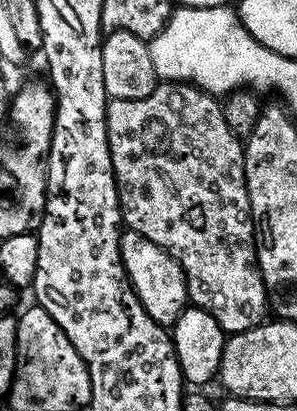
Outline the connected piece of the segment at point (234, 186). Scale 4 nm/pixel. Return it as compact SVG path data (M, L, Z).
M161 83L151 95L143 99L123 99L122 101L110 100L105 107L107 119L107 135L111 147L111 163L117 180L117 193L121 204L122 222L132 232L151 239L159 247L168 249L173 258L181 264L185 272L185 279L189 282L189 299L196 308L207 311L219 323L219 327L226 335L242 333L248 329L254 329L256 325L266 320L267 314L267 290L261 272L257 266L257 244L253 238L253 216L249 206L249 192L247 191L247 179L245 178L245 146L242 138L236 137L227 127L227 119L223 119L221 101L212 93L206 93L204 89L188 83Z

